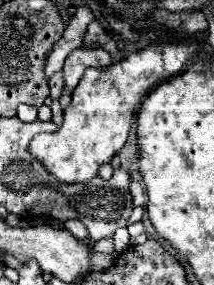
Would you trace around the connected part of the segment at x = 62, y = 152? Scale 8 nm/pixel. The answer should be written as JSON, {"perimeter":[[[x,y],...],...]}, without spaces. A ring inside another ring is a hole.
{"perimeter":[[[195,42],[150,44],[141,52],[133,52],[127,60],[121,60],[105,68],[105,72],[89,68],[77,84],[77,88],[73,90],[71,104],[63,110],[63,124],[59,126],[59,130],[53,134],[35,136],[29,144],[29,154],[37,158],[43,164],[43,168],[61,184],[89,182],[99,174],[99,168],[103,164],[111,164],[111,160],[123,148],[129,136],[131,120],[141,100],[157,84],[179,74],[185,60],[195,52]]]}

